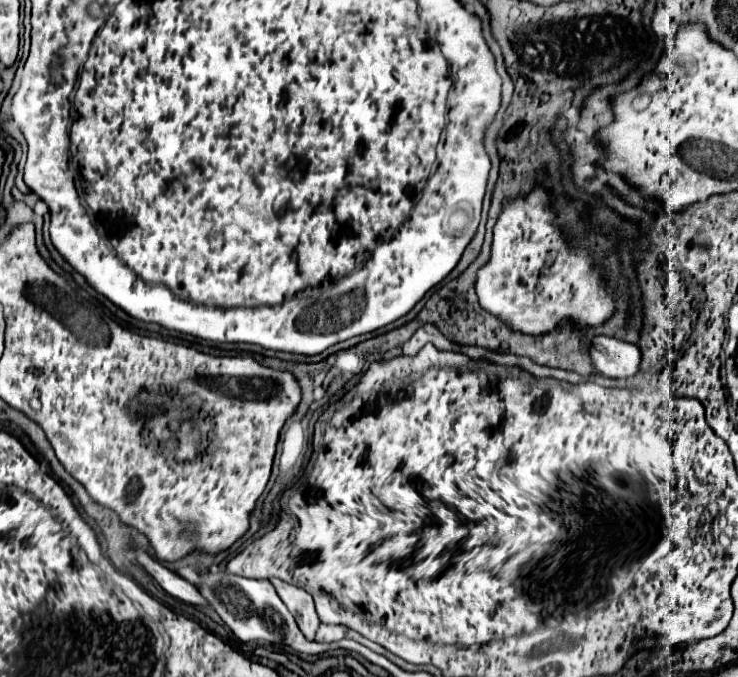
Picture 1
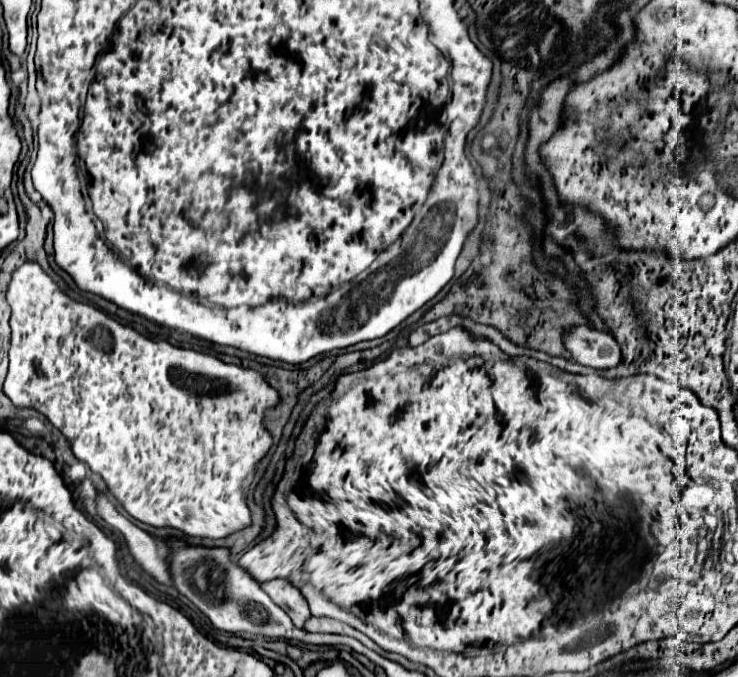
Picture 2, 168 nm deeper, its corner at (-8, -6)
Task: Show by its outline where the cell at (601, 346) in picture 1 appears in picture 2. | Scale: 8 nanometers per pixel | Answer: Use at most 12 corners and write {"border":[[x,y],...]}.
{"border":[[569,329],[567,351],[579,365],[611,369],[623,363],[609,333]]}

